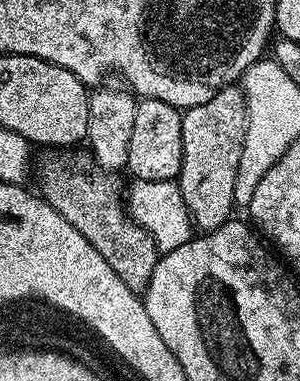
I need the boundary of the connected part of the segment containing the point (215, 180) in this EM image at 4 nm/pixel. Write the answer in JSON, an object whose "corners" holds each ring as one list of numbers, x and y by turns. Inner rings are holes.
{"corners":[[238,86,221,88,208,102,182,112,184,154,176,183,195,229,211,232,231,219,233,212,230,211,236,208,236,170,240,166,240,150,244,150,247,126,246,99]]}

